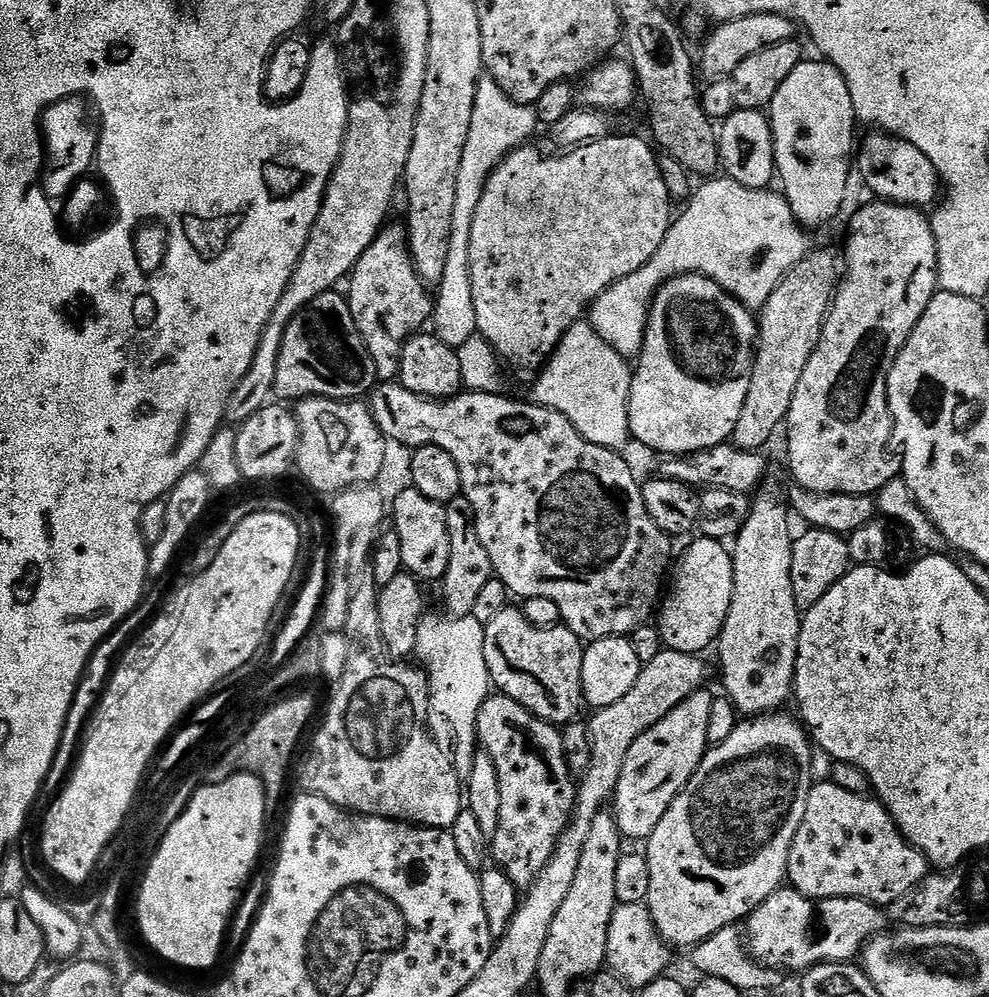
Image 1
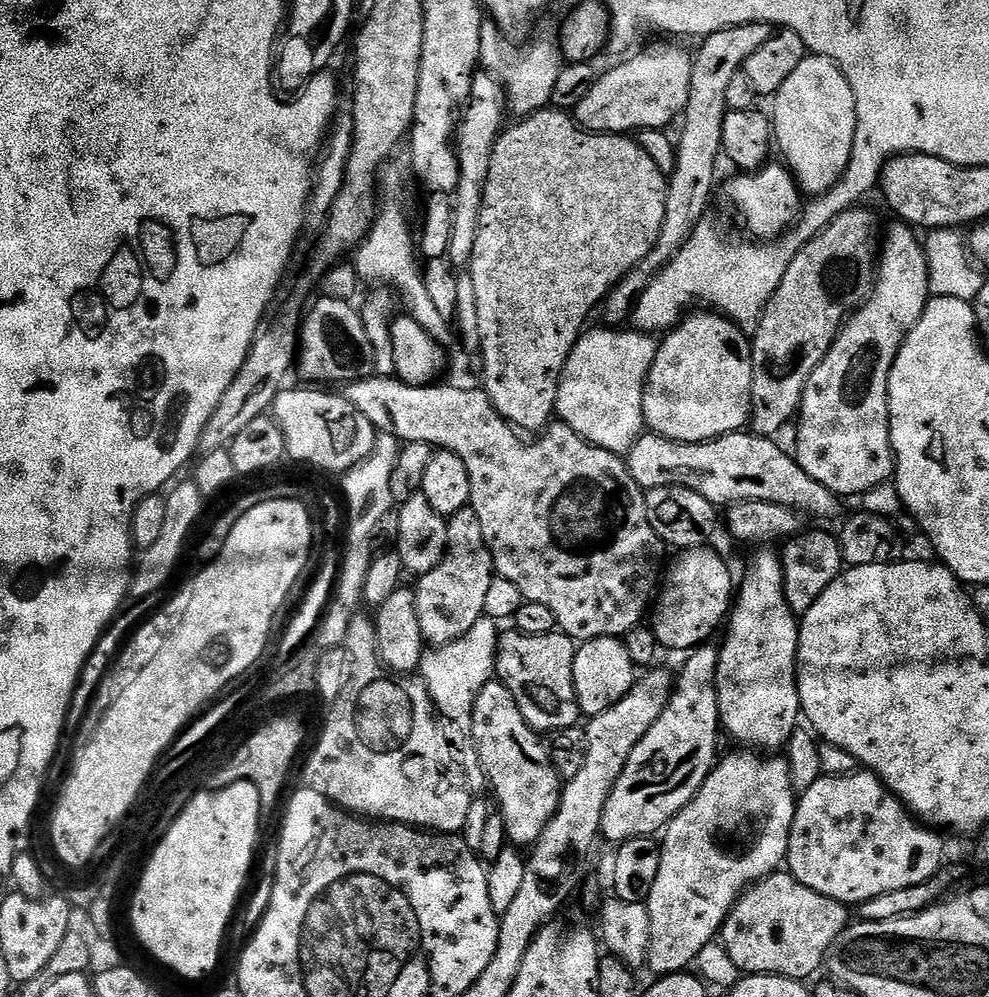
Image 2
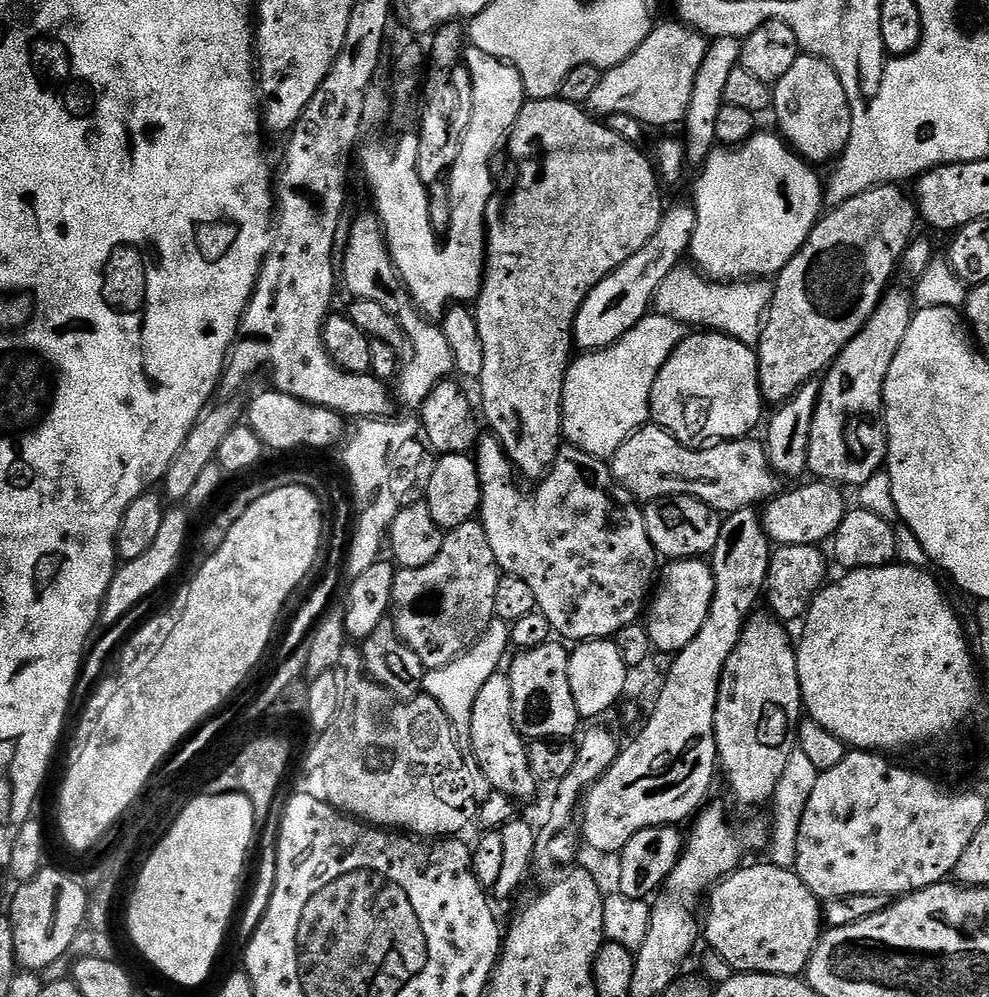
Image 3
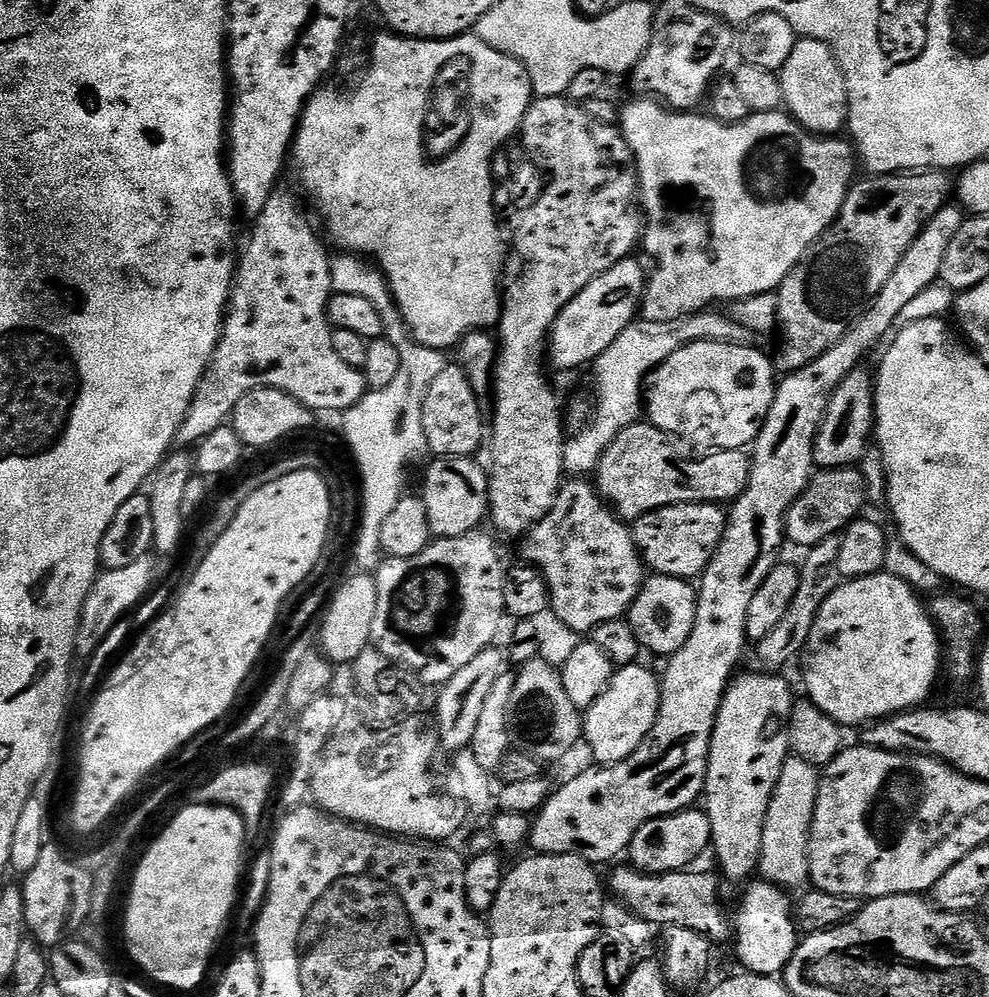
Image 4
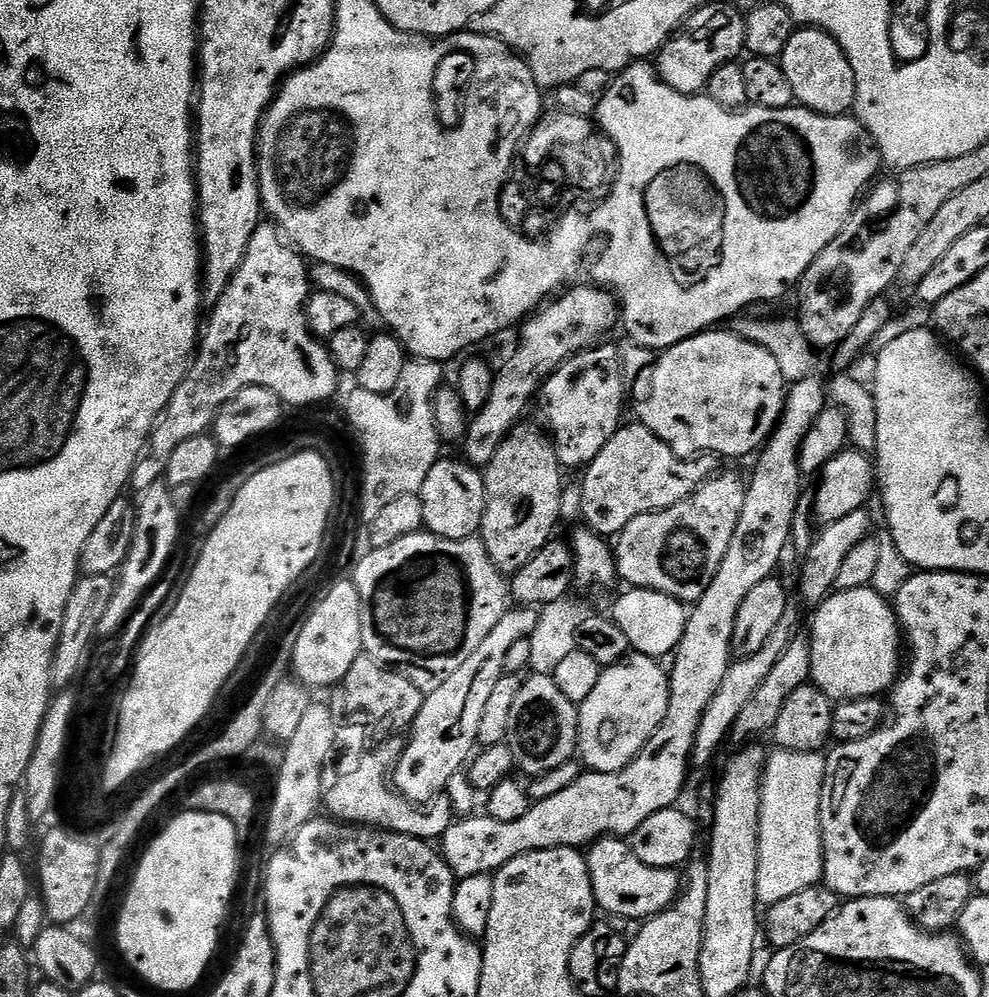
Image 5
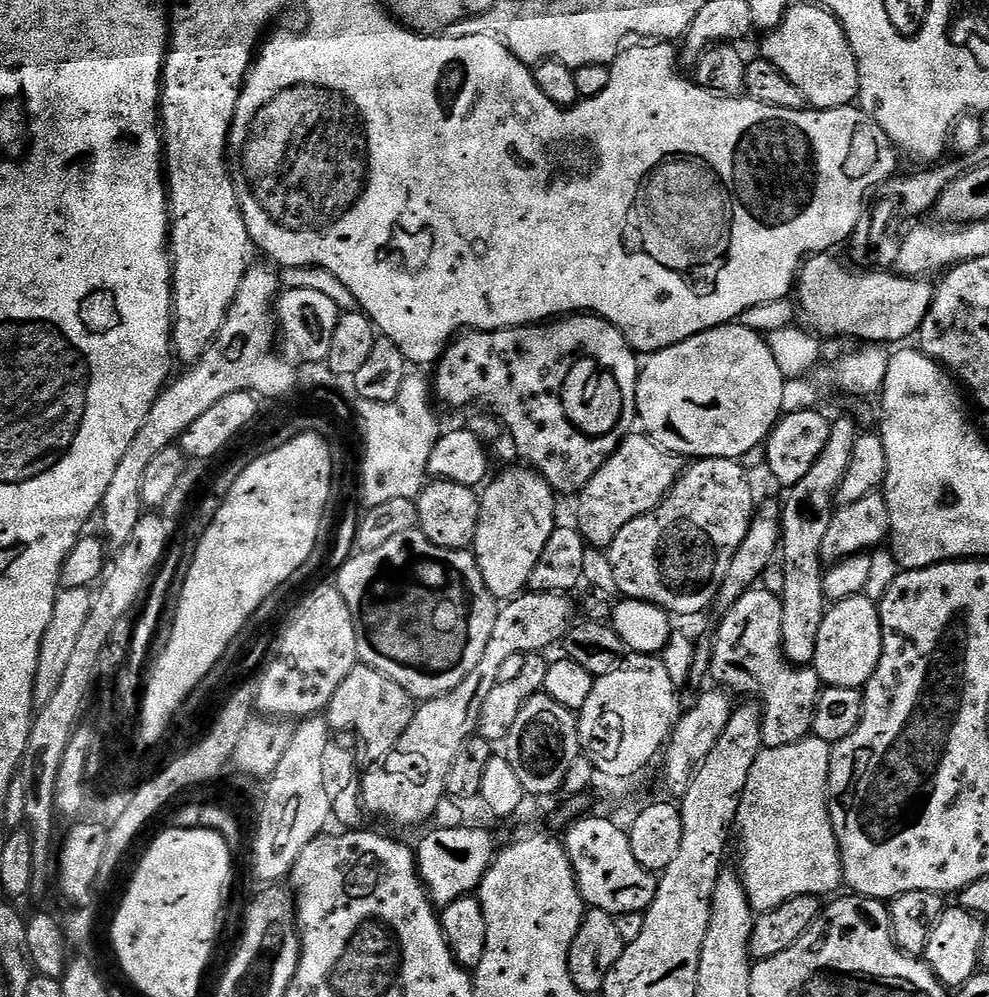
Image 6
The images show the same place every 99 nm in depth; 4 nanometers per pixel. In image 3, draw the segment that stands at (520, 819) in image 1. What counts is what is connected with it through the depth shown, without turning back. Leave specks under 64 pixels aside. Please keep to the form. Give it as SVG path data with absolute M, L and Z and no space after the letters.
M498 671L487 679L478 696L474 698L473 714L470 723L471 755L476 755L476 764L482 775L488 779L488 788L505 792L516 802L528 800L536 792L538 781L534 770L530 770L528 744L512 717L512 687L510 678Z

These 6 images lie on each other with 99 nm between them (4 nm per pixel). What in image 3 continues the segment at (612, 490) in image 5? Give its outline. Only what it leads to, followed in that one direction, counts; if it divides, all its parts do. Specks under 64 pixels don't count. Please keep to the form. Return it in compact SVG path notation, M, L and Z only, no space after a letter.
M649 422L640 428L610 458L612 473L619 484L627 488L628 493L637 501L663 500L666 496L692 496L708 504L717 514L740 512L743 508L763 505L777 495L778 477L768 461L768 449L756 438L741 438L713 443L711 446L692 447L675 440L664 428L655 422Z

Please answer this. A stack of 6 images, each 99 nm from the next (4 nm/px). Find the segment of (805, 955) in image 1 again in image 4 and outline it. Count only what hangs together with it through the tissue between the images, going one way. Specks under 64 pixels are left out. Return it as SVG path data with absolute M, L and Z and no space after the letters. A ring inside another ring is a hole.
M625 866L613 874L610 892L632 911L633 917L646 921L650 926L664 924L674 928L689 928L708 937L709 941L724 940L728 936L728 916L720 905L721 877L715 871L692 871L696 870L663 872L660 876L653 876ZM763 878L757 881L757 884L747 885L749 888L736 912L736 956L740 959L741 969L759 976L779 977L796 953L798 943L794 900L779 884L770 884Z

